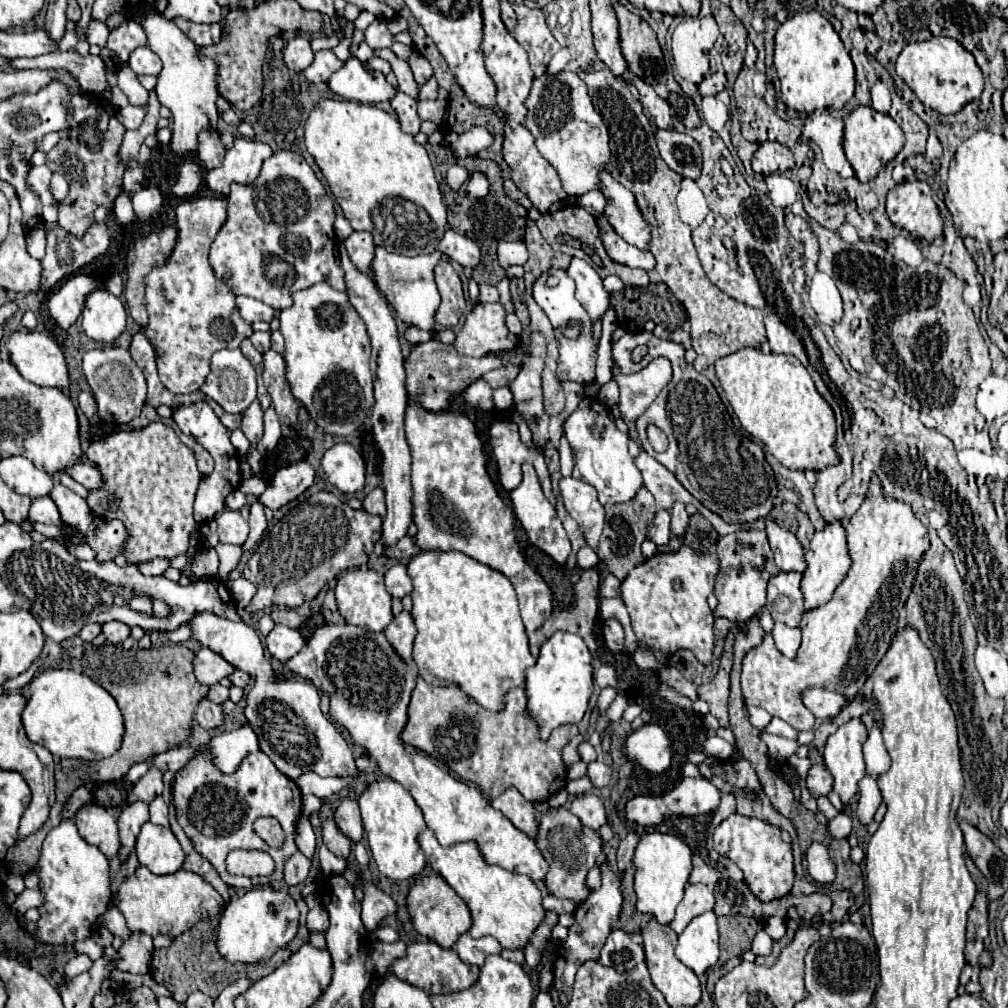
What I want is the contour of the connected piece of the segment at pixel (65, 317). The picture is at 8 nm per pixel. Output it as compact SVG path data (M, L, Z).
M77 274L73 278L69 278L61 288L59 292L55 292L51 298L49 298L49 314L53 316L53 320L63 328L67 330L71 324L75 324L75 320L81 316L81 310L83 310L83 302L85 302L85 296L89 292L93 292L95 288L99 288L101 284L97 280L93 280L91 276L83 276L83 274Z

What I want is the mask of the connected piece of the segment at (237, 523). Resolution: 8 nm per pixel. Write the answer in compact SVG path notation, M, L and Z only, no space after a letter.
M223 510L215 516L215 522L219 526L219 542L223 544L243 544L249 534L249 526L241 512L235 510Z

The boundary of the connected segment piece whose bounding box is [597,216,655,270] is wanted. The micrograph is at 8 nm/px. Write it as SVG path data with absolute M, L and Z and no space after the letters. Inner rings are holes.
M605 216L597 218L597 226L599 226L599 240L603 242L611 260L615 260L619 264L627 264L631 268L643 268L643 270L653 270L655 268L653 254L649 250L641 250L637 246L627 244L613 230L613 226L605 220Z

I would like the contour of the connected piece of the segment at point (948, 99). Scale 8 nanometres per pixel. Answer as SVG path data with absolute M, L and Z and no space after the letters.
M945 36L907 44L897 58L897 74L927 108L945 116L959 112L967 102L979 98L983 92L983 76L973 54L957 40Z

